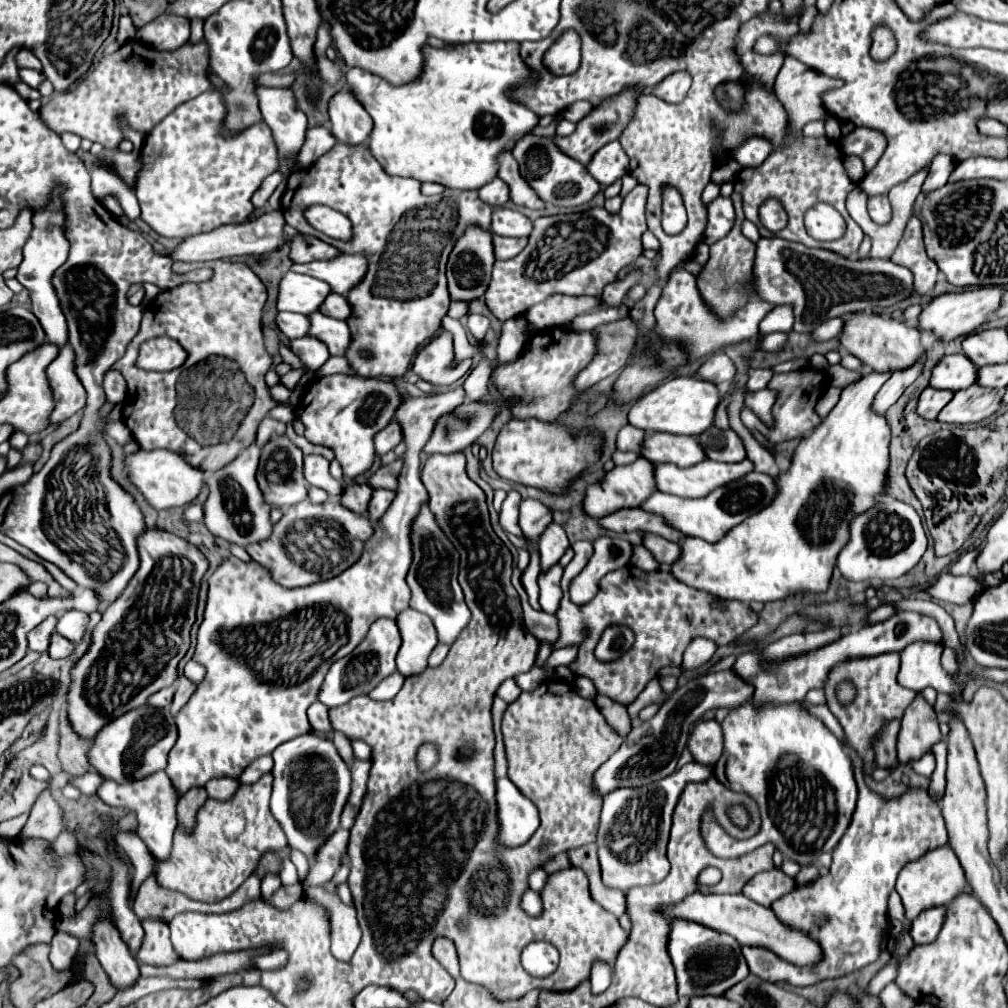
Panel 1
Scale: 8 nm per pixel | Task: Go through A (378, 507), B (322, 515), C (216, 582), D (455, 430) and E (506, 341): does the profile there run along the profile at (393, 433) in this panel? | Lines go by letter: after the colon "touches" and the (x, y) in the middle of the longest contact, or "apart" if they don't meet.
A: apart
B: apart
C: touches (400, 428)
D: apart
E: apart

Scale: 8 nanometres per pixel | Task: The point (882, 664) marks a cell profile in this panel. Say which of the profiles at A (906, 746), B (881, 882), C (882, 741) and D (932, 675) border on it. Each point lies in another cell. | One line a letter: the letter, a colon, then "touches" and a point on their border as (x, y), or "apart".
A: touches (907, 707)
B: touches (860, 758)
C: touches (876, 735)
D: touches (897, 678)

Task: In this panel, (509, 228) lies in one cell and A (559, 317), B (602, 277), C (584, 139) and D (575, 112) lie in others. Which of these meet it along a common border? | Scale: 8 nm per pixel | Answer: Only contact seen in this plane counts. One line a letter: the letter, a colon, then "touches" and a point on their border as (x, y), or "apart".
A: apart
B: touches (532, 228)
C: apart
D: apart

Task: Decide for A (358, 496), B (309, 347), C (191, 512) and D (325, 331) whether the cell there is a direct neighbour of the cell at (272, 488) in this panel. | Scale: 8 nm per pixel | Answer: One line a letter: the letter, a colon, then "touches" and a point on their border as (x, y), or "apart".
A: apart
B: apart
C: apart
D: apart

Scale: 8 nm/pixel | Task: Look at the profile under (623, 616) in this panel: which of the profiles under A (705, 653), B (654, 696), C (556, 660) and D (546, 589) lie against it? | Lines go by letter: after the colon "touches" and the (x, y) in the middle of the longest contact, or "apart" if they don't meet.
A: touches (693, 639)
B: touches (641, 692)
C: touches (569, 646)
D: touches (561, 591)

